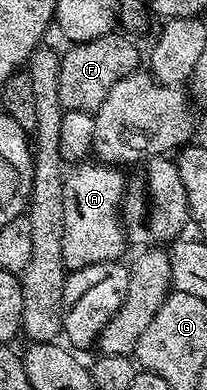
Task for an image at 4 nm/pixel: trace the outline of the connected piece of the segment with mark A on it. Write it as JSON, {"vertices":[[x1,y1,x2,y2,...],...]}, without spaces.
{"vertices":[[84,162,72,167,63,182,65,218,61,258,68,270,93,266,110,260,118,261,125,245,121,205,125,195,125,176,118,167,102,162]]}

